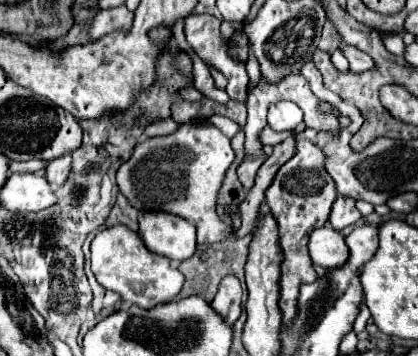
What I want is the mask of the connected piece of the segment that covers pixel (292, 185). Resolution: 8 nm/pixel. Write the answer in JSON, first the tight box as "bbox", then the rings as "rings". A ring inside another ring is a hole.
{"bbox":[266,132,336,326],"rings":[[[302,132],[296,134],[298,152],[286,166],[282,166],[266,190],[266,204],[272,210],[272,214],[278,220],[280,226],[280,242],[284,250],[284,262],[282,262],[282,280],[280,280],[280,310],[282,310],[282,322],[288,326],[294,322],[294,314],[298,314],[298,290],[306,282],[314,282],[318,278],[314,264],[308,254],[308,236],[314,228],[320,228],[326,224],[332,202],[336,200],[336,186],[334,180],[324,170],[324,154],[314,144],[308,142]]]}

